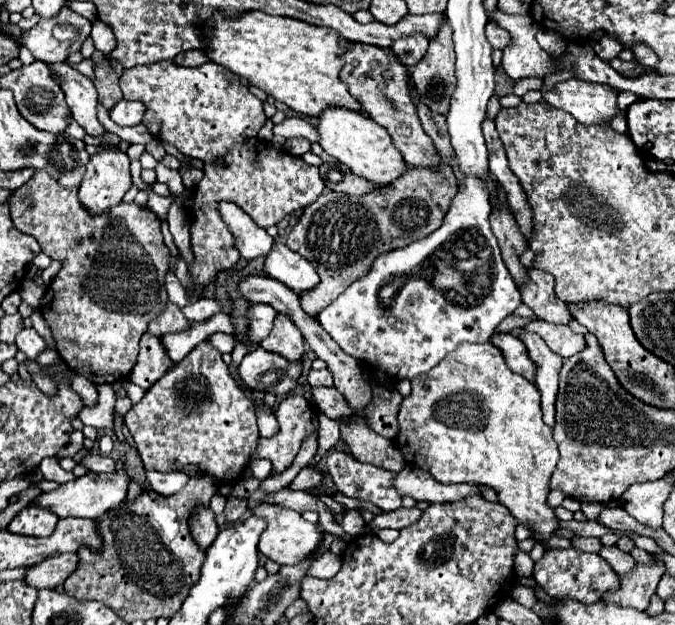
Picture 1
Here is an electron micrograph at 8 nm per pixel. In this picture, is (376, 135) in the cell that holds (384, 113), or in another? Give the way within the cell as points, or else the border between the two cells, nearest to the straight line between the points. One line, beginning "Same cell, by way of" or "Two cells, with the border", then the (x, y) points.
Two cells, with the border (362, 112), (369, 115), (373, 121), (376, 121), (387, 130), (387, 133), (389, 133), (393, 140), (393, 145), (395, 145), (399, 152)

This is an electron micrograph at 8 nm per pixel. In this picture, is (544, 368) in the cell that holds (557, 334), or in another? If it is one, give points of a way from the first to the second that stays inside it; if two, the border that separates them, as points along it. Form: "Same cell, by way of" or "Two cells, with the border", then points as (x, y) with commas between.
Two cells, with the border (523, 331), (537, 334), (547, 343), (551, 351), (557, 353), (564, 360)

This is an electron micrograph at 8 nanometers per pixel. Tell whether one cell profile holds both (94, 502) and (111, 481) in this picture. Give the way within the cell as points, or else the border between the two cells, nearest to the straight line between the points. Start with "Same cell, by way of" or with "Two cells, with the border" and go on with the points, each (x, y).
Same cell, by way of (101, 491)

